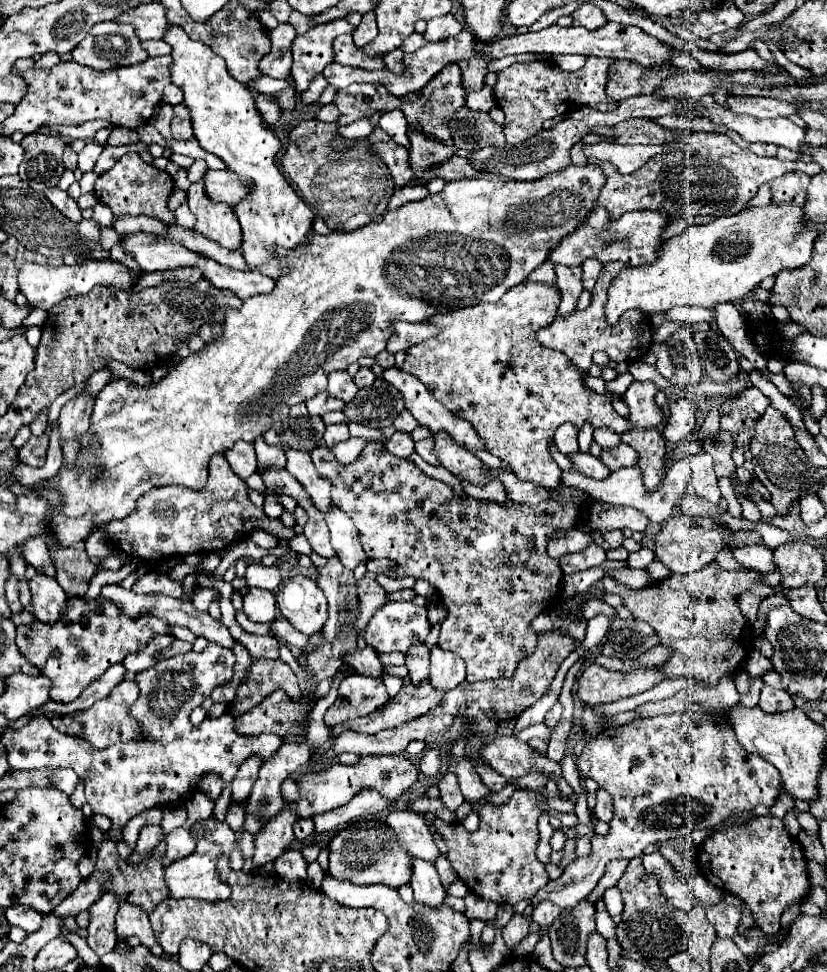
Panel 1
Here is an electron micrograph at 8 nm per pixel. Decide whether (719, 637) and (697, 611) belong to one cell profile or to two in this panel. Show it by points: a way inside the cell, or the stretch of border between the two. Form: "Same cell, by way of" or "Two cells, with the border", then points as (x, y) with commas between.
Same cell, by way of (711, 622)

